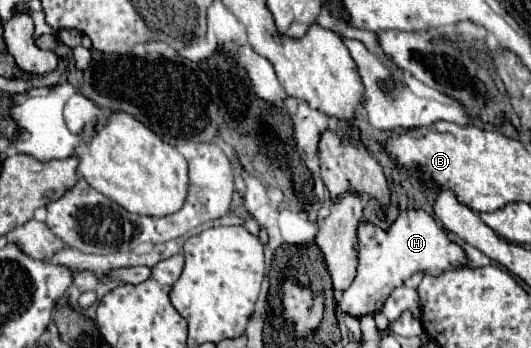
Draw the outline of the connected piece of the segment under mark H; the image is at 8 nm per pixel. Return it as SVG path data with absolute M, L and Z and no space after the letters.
M407 209L401 211L397 221L389 227L389 231L383 231L375 225L361 223L359 225L359 269L353 285L343 291L343 297L339 301L339 307L353 315L373 315L381 311L385 299L389 293L403 285L405 279L409 279L417 271L425 271L427 275L439 275L449 269L465 267L467 259L463 249L453 243L447 233L435 223L431 215L419 209Z

